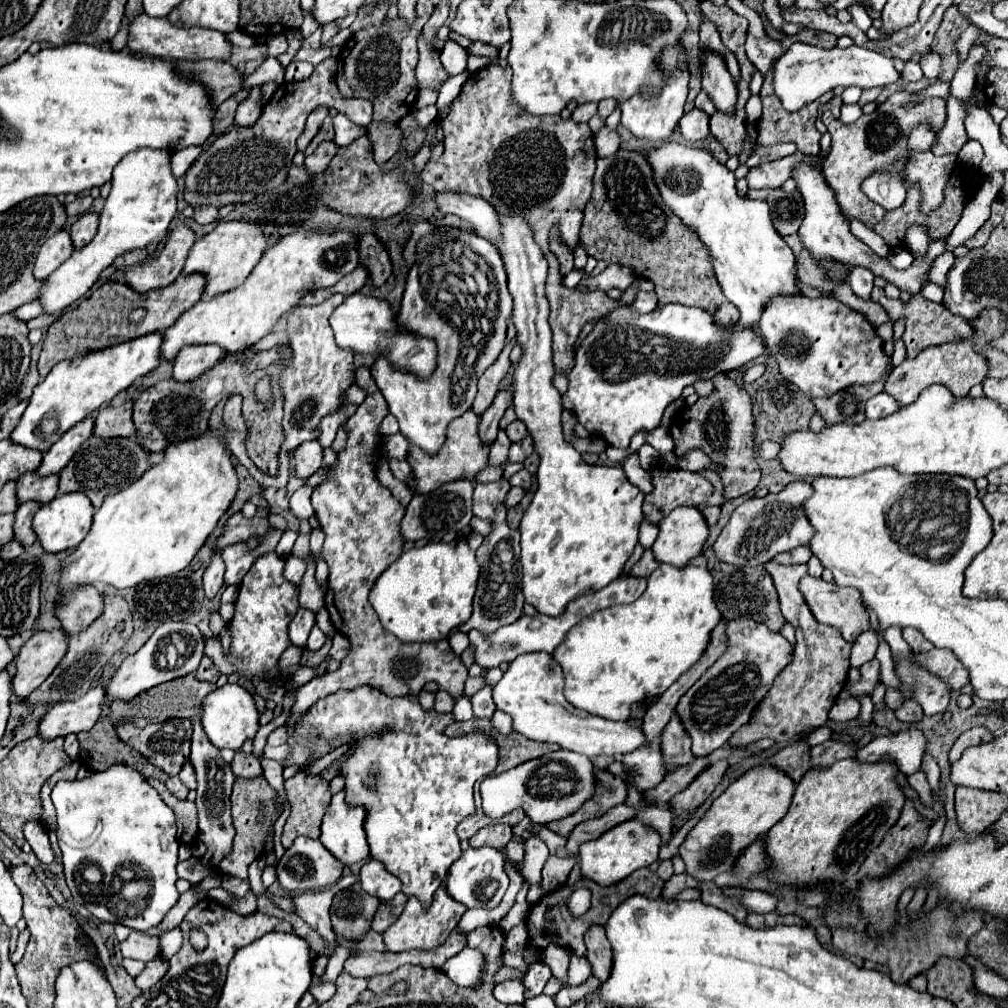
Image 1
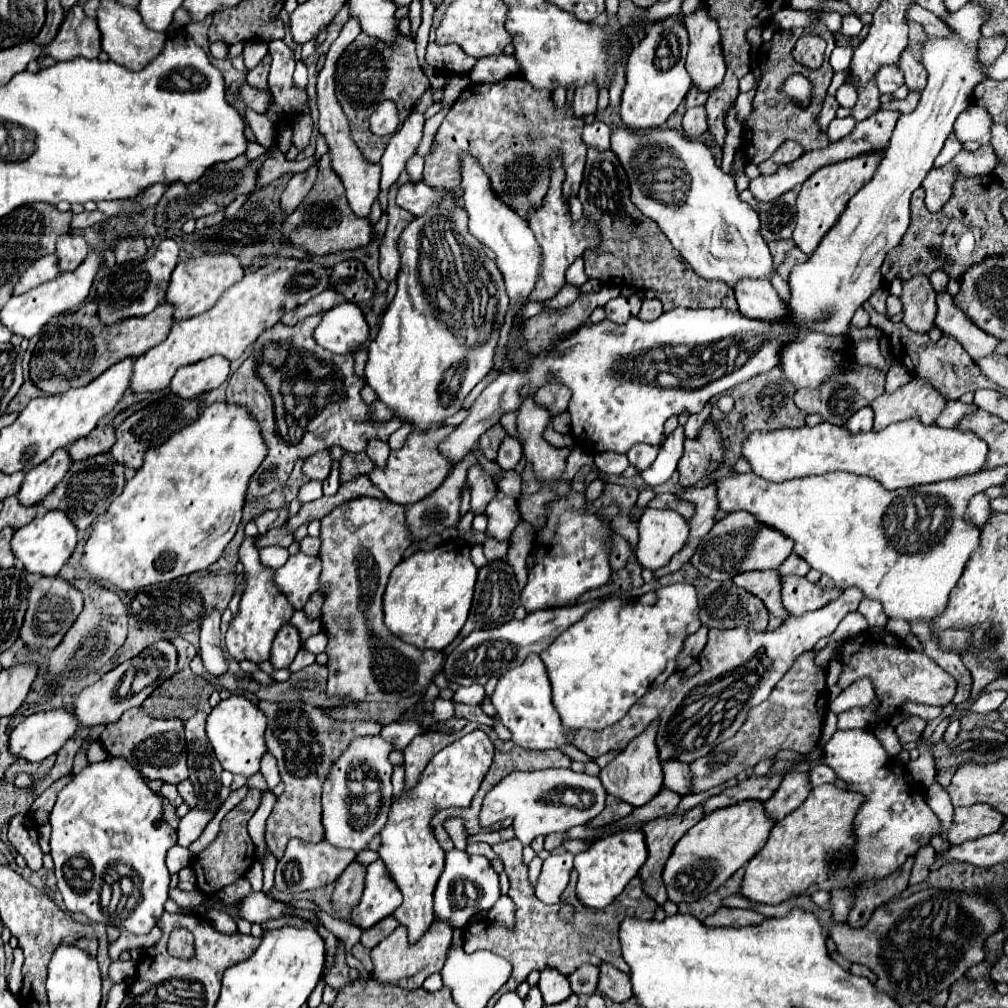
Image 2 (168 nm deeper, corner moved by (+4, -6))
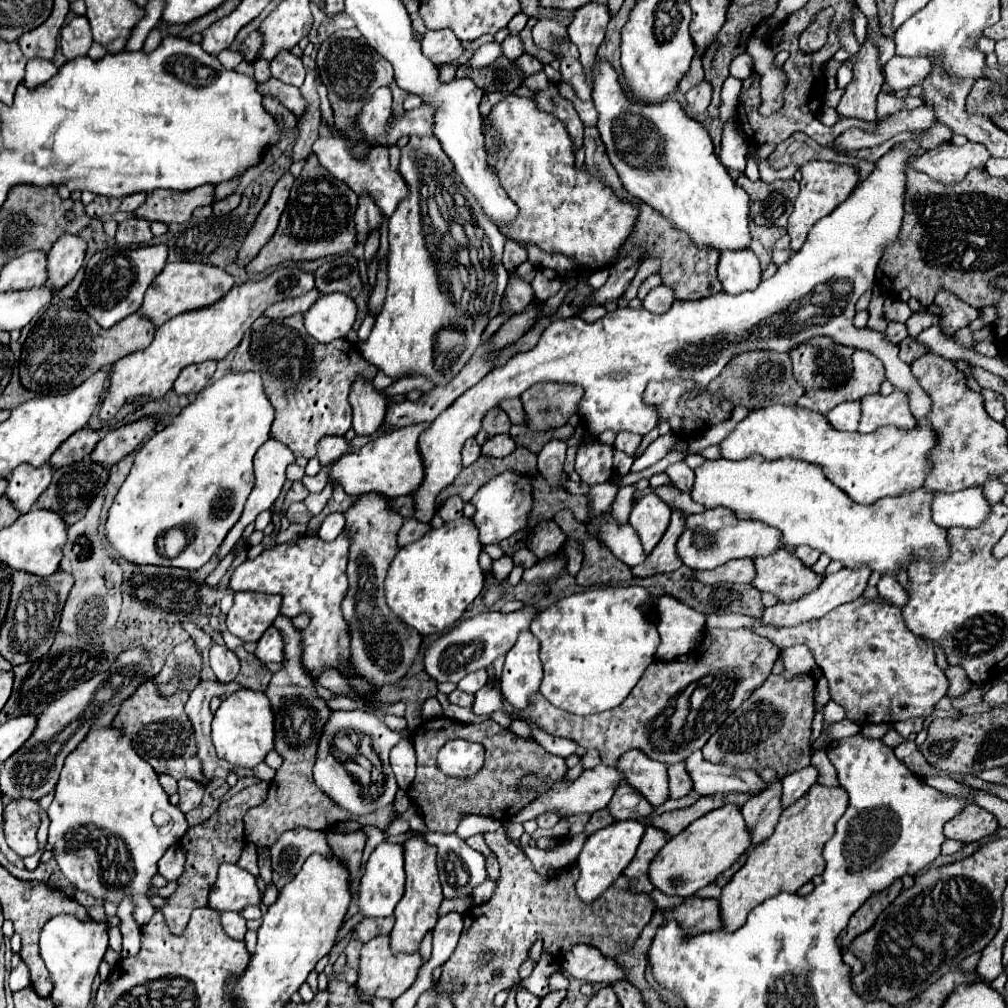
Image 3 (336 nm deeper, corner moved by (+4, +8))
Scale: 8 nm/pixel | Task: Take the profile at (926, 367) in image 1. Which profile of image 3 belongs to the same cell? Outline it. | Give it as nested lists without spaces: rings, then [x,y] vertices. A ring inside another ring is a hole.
[[[893,391],[891,395],[867,395],[861,399],[859,433],[873,433],[879,427],[895,425],[897,429],[913,429],[917,421],[909,413],[907,395]]]

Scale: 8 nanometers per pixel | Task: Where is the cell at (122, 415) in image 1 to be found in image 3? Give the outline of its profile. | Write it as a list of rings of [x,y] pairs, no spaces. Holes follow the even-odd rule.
[[[85,427],[81,429],[79,433],[75,433],[75,437],[71,437],[71,441],[65,441],[61,447],[59,447],[59,453],[55,453],[55,457],[51,457],[51,467],[53,469],[59,469],[59,467],[65,467],[65,465],[71,465],[75,461],[81,461],[83,457],[87,457],[93,447],[97,445],[99,441],[99,433]]]

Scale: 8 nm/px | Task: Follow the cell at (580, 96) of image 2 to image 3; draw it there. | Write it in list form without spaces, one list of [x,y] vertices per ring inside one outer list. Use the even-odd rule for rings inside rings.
[[[589,1],[575,11],[575,19],[569,25],[569,39],[579,47],[579,59],[587,73],[587,83],[591,85],[591,65],[595,61],[597,49],[603,43],[605,27],[609,23],[609,9],[603,3]]]

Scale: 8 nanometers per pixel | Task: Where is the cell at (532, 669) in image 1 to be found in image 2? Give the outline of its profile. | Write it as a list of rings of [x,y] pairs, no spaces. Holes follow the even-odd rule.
[[[531,653],[523,665],[507,671],[499,679],[499,685],[491,695],[491,703],[497,709],[499,721],[511,731],[513,743],[519,743],[519,747],[559,749],[561,745],[567,745],[567,735],[571,733],[571,729],[563,727],[563,721],[559,719],[559,713],[555,711],[555,705],[551,699],[549,677],[539,655]]]

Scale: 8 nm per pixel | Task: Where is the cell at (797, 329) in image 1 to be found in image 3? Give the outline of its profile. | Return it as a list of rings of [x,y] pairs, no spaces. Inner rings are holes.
[[[751,249],[723,251],[719,255],[717,279],[721,281],[725,293],[739,295],[743,291],[751,291],[761,283],[759,259]]]

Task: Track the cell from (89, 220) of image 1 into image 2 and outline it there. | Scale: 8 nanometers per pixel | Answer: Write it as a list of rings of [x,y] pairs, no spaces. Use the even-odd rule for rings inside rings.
[[[77,233],[61,235],[57,243],[57,257],[59,257],[61,271],[73,271],[87,257],[87,251],[89,245],[83,235]]]

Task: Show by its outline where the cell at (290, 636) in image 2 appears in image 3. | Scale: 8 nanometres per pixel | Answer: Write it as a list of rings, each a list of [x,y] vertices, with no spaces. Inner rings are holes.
[[[269,627],[261,641],[257,643],[257,649],[255,649],[255,657],[261,661],[261,663],[281,663],[283,661],[283,637],[281,633],[275,629],[275,627]]]

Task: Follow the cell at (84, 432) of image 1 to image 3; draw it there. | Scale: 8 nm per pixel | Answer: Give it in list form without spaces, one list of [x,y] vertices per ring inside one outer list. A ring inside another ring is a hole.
[[[49,463],[39,469],[33,469],[31,465],[19,465],[11,473],[11,477],[7,477],[9,485],[5,489],[5,495],[21,515],[27,513],[35,505],[39,495],[49,487],[51,473],[53,469]]]

